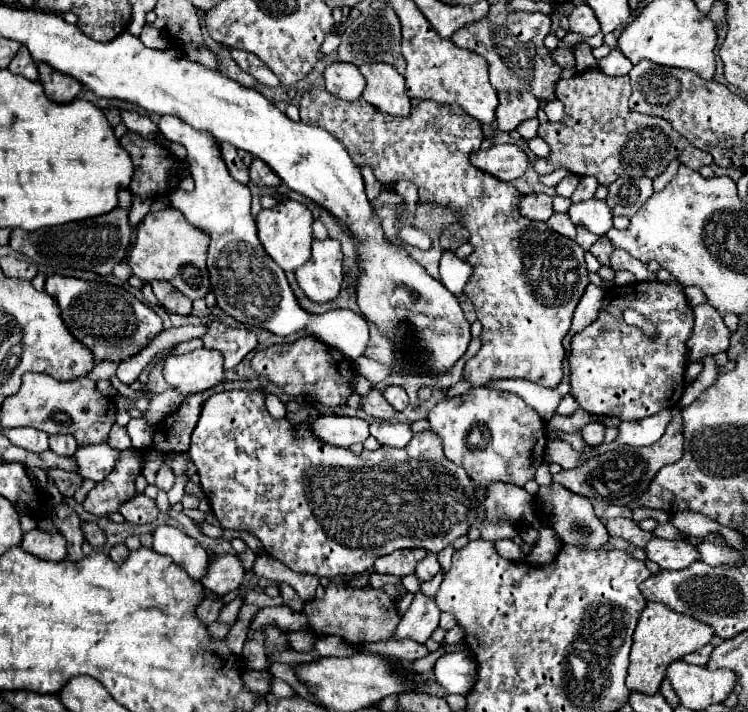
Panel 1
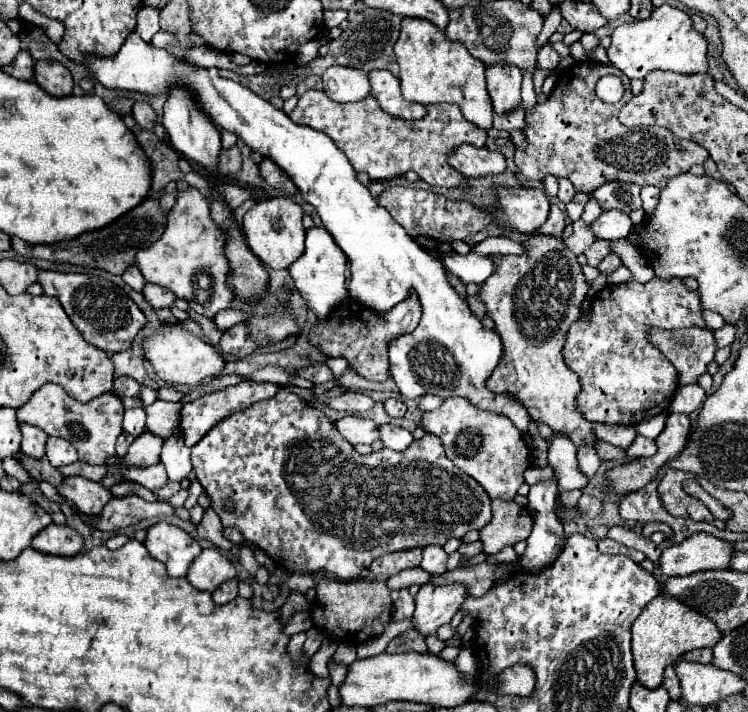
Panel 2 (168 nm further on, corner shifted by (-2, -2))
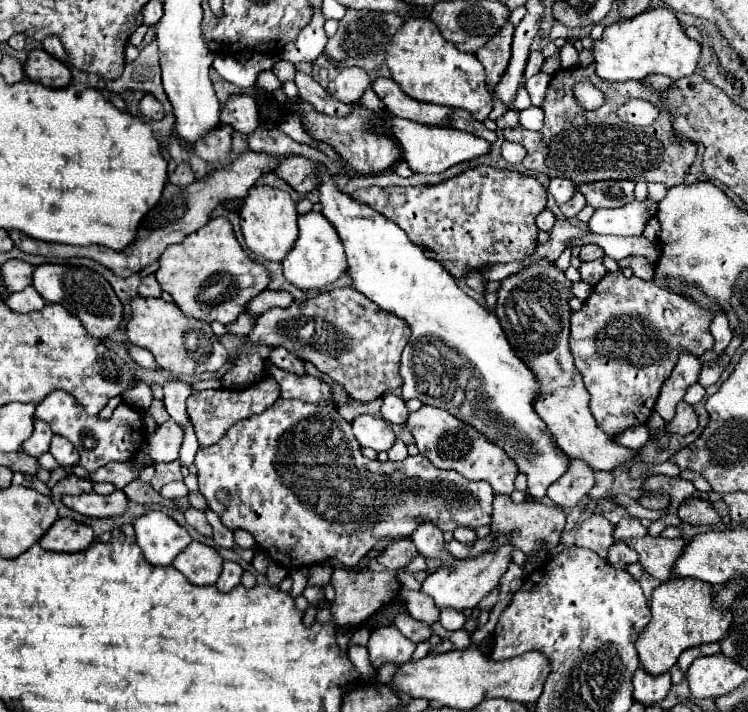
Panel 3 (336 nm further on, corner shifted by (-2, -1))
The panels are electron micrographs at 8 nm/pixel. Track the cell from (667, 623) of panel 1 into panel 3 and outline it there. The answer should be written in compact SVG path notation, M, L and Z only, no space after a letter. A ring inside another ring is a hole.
M670 579L654 589L650 601L652 619L636 639L640 665L650 675L666 673L684 649L722 641L728 633L732 613L720 613L712 607L712 587L698 579Z

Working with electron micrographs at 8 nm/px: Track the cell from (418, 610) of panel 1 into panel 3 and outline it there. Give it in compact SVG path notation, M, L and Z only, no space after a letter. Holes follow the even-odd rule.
M504 545L496 553L482 553L478 557L462 559L458 563L458 569L440 567L438 571L434 571L434 573L430 573L426 577L426 581L422 583L420 591L426 593L426 595L430 595L440 609L446 609L446 607L456 609L456 611L474 609L480 603L480 599L486 597L500 583L500 577L506 573L508 563L512 561L510 549L512 549L512 545Z

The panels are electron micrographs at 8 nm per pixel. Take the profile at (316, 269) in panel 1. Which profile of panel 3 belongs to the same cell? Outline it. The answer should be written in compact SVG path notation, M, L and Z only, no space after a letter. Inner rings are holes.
M310 211L306 215L300 215L298 227L300 227L298 243L282 261L286 281L290 281L292 285L296 285L298 289L304 289L304 291L322 289L326 285L332 285L348 269L346 253L344 253L344 247L340 243L336 229L330 225L330 221L320 211Z

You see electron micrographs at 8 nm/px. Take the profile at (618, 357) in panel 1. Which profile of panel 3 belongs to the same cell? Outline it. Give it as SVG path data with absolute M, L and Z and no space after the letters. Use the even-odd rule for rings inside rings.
M620 271L606 273L594 285L592 295L584 301L584 307L572 313L570 351L574 355L574 365L582 373L584 385L590 393L592 415L608 437L616 437L622 431L648 421L660 395L660 387L670 377L682 349L690 349L690 353L702 356L713 347L714 337L710 337L712 317L714 311L698 305L692 297L674 293L670 289L660 289L652 281L642 281L638 277L626 279Z

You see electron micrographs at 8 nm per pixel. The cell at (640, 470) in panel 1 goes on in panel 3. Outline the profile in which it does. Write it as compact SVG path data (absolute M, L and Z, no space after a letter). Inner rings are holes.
M680 401L676 407L676 415L670 423L666 423L666 431L668 433L680 433L680 435L688 435L698 427L698 417L692 409L692 405L688 405L686 401Z

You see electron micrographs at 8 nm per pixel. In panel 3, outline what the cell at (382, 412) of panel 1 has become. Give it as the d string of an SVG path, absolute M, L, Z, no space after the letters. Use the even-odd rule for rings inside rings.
M274 365L270 367L270 375L278 381L284 399L302 399L302 401L308 401L308 403L334 401L332 387L326 385L318 377L292 375L292 373L286 373L282 369L276 369Z

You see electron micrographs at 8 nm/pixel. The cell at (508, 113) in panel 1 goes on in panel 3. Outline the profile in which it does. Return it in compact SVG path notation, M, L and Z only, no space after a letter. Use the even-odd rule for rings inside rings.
M508 21L504 25L504 29L498 35L494 35L476 55L486 69L486 85L490 91L494 91L498 87L500 79L504 77L504 73L508 69L512 33L514 33L514 25Z

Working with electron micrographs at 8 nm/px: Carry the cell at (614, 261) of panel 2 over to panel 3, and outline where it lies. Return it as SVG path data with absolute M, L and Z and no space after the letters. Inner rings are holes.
M596 259L596 261L588 261L588 263L582 263L580 265L580 275L582 275L582 281L594 285L598 283L604 275L606 275L606 267L604 267L604 261L602 259Z

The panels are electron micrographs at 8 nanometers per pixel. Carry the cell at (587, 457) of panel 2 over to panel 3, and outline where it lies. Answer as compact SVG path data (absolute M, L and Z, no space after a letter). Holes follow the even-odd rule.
M570 459L566 473L548 489L548 497L562 509L572 509L588 495L594 485L592 469L578 459Z

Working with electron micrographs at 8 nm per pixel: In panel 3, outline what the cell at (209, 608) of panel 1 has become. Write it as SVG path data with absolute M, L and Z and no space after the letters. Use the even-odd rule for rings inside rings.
M224 561L224 569L222 569L222 575L220 579L216 581L216 587L220 593L228 593L232 591L234 587L238 587L242 579L242 567L238 563L232 563L232 561Z

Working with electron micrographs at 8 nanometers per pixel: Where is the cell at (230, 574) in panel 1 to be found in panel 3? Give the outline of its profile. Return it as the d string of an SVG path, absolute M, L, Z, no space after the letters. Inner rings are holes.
M192 541L172 563L194 585L214 585L222 573L222 557L214 547Z

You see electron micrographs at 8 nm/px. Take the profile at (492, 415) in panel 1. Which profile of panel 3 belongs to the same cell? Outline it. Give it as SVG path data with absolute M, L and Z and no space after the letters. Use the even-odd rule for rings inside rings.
M428 405L410 413L406 425L416 439L420 453L430 457L430 461L436 467L454 469L462 473L466 479L486 481L498 495L510 495L514 491L514 479L518 475L518 467L514 465L514 461L510 461L508 453L502 447L494 445L492 441L486 441L486 437L482 437L482 433L476 433L472 425L466 425L454 415Z

